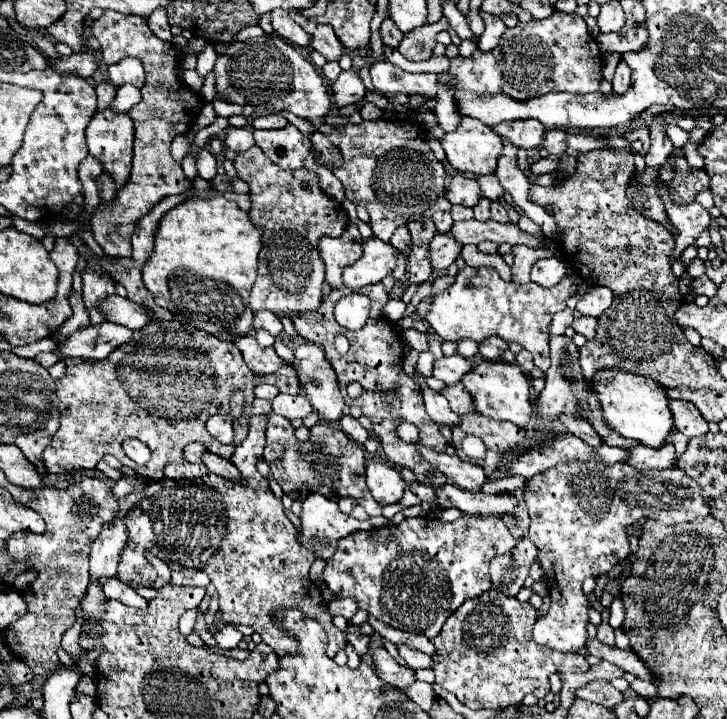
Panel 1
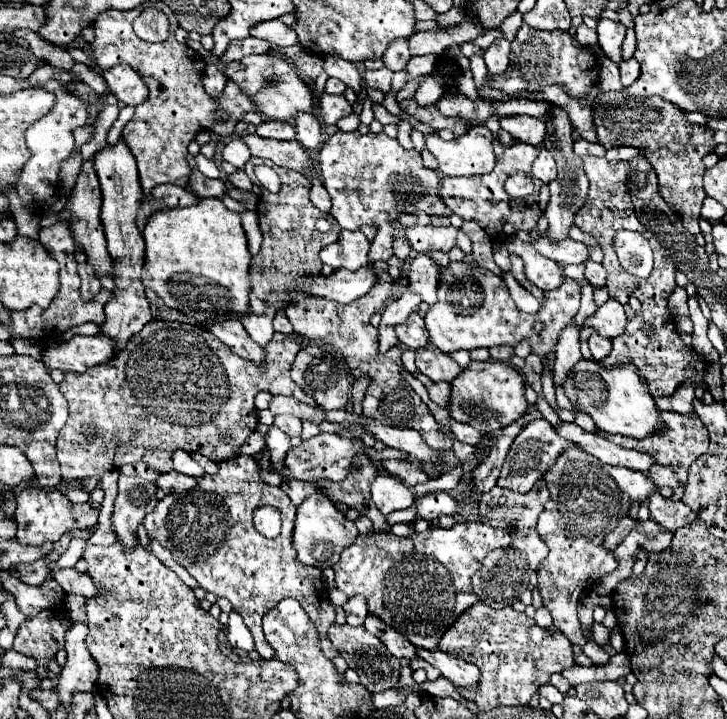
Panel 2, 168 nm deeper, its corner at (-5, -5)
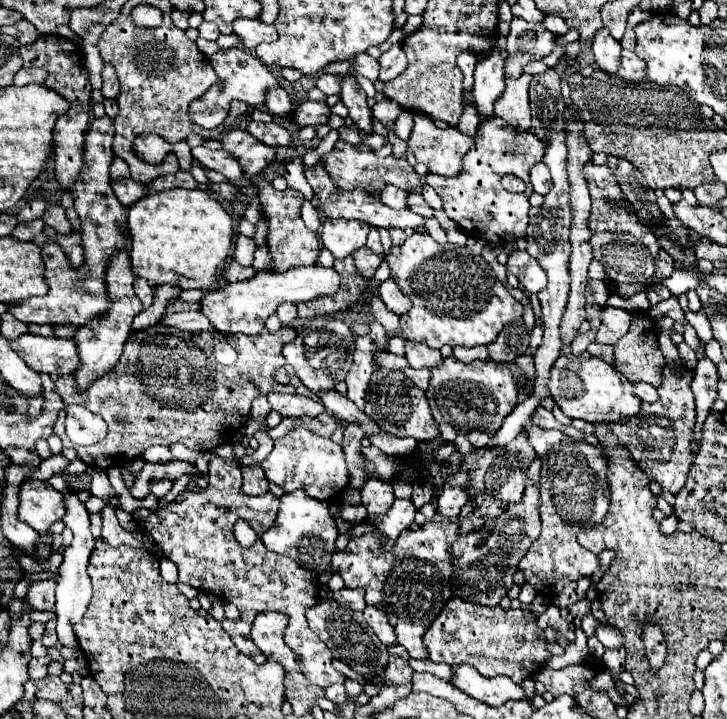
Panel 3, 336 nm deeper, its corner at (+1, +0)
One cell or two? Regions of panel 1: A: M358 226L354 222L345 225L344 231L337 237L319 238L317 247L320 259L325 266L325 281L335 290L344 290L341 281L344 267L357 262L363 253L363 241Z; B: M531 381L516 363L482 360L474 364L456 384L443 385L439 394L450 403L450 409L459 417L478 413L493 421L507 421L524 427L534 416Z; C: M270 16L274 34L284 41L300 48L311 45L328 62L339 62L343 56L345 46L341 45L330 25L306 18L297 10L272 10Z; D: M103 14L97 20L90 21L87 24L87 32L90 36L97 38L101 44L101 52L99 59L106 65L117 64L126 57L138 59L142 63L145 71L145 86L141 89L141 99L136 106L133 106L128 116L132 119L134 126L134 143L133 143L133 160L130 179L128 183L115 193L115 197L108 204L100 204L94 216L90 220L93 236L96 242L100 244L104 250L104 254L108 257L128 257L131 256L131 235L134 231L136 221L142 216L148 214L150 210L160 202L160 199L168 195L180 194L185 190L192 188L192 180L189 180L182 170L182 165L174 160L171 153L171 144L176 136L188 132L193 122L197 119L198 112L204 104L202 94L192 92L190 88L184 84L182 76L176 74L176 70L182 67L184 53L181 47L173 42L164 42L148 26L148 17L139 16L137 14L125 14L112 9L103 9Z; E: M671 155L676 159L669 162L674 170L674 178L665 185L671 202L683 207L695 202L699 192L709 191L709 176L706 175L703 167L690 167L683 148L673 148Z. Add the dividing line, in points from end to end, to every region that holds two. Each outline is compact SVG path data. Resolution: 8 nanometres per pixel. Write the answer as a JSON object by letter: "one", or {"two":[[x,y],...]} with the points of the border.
{"A":"one","B":{"two":[[461,380],[464,388],[471,396],[473,412]]},"C":{"two":[[289,11],[288,14],[307,33],[310,44]]},"D":"one","E":"one"}

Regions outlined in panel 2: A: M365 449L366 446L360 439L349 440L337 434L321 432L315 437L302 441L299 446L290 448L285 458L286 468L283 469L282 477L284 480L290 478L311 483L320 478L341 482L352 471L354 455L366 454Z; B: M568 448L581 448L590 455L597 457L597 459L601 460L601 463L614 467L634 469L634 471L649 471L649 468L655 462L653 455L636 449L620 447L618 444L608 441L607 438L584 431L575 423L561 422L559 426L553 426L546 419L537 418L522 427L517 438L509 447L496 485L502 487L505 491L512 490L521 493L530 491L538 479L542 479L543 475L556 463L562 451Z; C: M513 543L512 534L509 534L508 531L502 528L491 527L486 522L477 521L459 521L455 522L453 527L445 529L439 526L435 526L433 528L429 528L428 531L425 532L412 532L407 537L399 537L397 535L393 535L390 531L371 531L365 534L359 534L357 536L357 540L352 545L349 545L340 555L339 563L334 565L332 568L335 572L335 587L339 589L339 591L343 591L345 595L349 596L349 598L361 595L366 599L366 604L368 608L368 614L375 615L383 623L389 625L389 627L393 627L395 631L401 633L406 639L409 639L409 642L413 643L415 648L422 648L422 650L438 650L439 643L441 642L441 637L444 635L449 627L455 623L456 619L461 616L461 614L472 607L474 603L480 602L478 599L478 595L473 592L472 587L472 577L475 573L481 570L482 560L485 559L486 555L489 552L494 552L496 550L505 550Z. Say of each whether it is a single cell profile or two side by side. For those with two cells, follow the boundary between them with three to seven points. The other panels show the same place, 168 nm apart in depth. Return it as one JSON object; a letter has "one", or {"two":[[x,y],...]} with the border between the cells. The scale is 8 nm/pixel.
{"A":"one","B":{"two":[[554,426],[564,438],[572,441],[578,447]]},"C":"one"}

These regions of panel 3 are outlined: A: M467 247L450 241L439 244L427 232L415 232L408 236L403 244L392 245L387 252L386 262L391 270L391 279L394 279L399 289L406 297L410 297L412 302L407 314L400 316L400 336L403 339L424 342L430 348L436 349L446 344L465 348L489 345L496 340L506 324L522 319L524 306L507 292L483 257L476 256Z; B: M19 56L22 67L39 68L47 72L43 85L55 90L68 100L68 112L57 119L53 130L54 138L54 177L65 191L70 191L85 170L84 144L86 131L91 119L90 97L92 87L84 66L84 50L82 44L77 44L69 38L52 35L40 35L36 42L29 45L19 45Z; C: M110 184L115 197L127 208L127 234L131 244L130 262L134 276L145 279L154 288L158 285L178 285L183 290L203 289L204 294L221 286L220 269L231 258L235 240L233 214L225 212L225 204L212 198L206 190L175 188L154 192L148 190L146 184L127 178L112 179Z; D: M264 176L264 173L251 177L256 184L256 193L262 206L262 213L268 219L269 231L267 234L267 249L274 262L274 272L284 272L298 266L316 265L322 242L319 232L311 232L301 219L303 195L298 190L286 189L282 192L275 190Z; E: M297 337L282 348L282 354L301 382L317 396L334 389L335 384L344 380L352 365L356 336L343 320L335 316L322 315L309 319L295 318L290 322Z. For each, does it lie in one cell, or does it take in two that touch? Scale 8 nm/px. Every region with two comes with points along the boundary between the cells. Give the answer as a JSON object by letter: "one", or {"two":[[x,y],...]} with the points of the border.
{"A":"one","B":"one","C":{"two":[[150,190],[144,197],[126,207]]},"D":"one","E":"one"}

